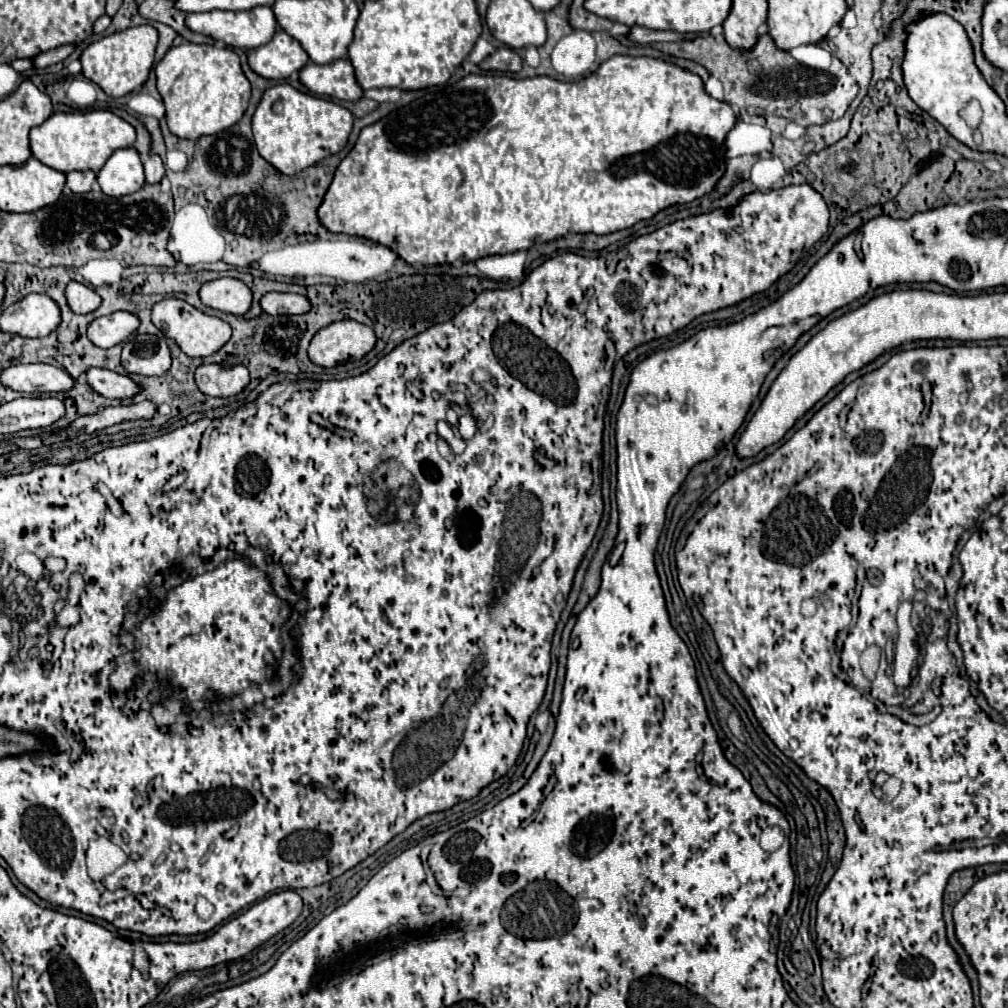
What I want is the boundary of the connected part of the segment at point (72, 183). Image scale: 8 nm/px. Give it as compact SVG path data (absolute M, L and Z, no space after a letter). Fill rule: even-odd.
M84 170L84 172L68 172L68 174L66 174L66 186L68 186L72 192L76 192L76 194L90 192L94 182L96 182L96 174L94 174L92 170Z

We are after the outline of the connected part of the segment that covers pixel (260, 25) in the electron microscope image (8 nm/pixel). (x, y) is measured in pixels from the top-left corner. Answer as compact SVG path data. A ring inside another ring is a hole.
M254 6L250 10L238 10L238 12L224 12L224 10L212 10L212 12L202 12L202 14L186 14L184 24L198 34L210 36L214 40L224 42L226 46L232 48L248 48L252 50L254 46L266 44L276 30L276 18L270 6Z

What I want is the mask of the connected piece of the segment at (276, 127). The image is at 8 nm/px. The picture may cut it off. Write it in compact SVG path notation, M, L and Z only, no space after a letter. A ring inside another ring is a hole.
M278 84L262 94L252 116L254 142L260 156L278 172L294 176L304 168L342 150L352 130L352 114L340 104L298 92L290 84Z

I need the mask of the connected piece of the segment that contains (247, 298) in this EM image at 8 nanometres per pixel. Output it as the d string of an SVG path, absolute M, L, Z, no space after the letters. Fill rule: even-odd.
M220 278L200 288L200 300L214 310L242 316L252 306L252 290L236 278Z

